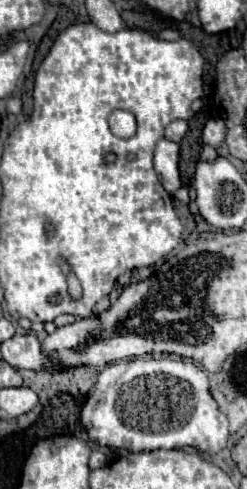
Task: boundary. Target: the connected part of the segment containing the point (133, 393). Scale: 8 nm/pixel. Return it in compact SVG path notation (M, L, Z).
M136 358L108 364L88 394L80 418L94 444L126 448L128 452L184 446L220 452L230 434L228 418L210 394L204 370L188 360Z

